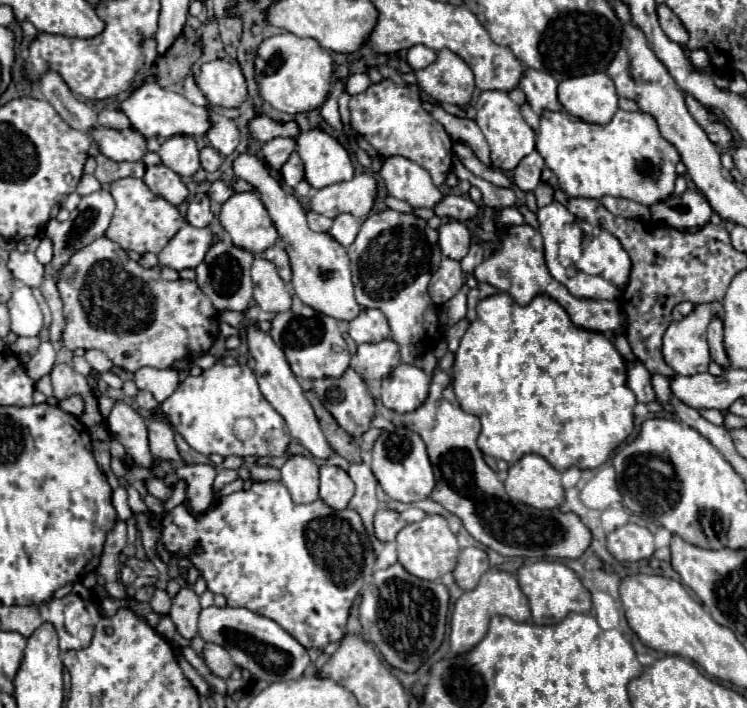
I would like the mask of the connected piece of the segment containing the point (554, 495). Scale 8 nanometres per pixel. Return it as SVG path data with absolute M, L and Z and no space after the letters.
M526 454L510 464L504 486L510 498L538 510L560 508L564 502L560 472L538 454Z

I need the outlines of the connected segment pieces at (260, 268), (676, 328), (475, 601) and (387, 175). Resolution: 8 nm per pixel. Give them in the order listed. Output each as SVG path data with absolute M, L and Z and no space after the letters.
M256 256L252 262L254 300L264 312L286 312L292 306L292 292L272 262Z
M700 304L692 314L688 314L680 322L672 322L664 334L664 346L662 354L668 366L674 368L676 374L700 374L708 372L710 364L710 352L708 352L708 342L706 342L706 326L708 320L712 320L714 314L722 314L722 304Z
M490 568L480 584L470 590L464 592L458 602L454 604L454 612L452 612L452 632L450 632L450 654L452 656L462 656L468 654L484 636L488 630L488 622L492 616L508 616L516 622L528 622L530 620L530 606L528 606L528 598L522 594L518 580L514 574Z
M382 156L380 178L390 196L408 202L414 208L434 208L442 192L434 186L430 174L404 156Z

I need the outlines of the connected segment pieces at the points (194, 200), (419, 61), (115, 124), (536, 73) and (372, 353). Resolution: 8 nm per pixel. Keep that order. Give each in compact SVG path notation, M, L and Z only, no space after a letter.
M196 194L190 198L188 202L188 212L186 212L186 220L192 224L192 226L208 226L210 220L214 218L212 210L210 210L210 198L206 194Z
M412 46L408 50L408 56L406 56L406 62L410 64L412 70L426 68L428 64L432 64L432 60L436 60L436 52L426 48L426 46Z
M104 108L98 114L98 126L124 130L124 128L130 128L130 120L126 118L126 114L122 110L108 110L108 108Z
M526 68L518 88L526 94L526 100L536 114L540 114L542 110L554 110L554 112L562 110L556 96L558 82L548 72Z
M382 340L378 344L360 344L356 358L358 374L364 378L366 386L378 394L380 382L400 364L400 350L394 340Z

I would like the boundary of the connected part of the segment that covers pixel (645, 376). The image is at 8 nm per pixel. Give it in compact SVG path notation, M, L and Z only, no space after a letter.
M644 364L628 366L628 386L636 394L638 402L648 404L648 402L656 400L656 396L652 392L652 384L650 384L650 372L644 368Z

